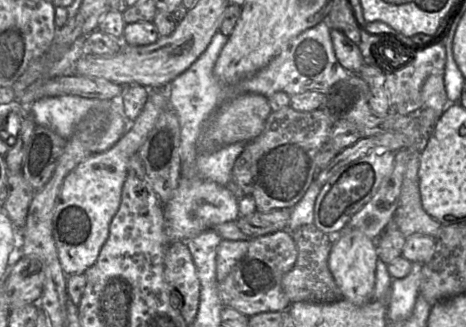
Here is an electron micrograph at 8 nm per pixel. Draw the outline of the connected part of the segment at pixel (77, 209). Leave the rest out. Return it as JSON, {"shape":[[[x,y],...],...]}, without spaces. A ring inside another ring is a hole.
{"shape":[[[164,89],[150,90],[142,111],[130,123],[130,128],[120,140],[102,153],[92,153],[65,177],[53,209],[52,234],[66,276],[85,274],[95,264],[108,238],[111,220],[120,205],[128,162],[138,152],[167,106],[167,93]]]}

